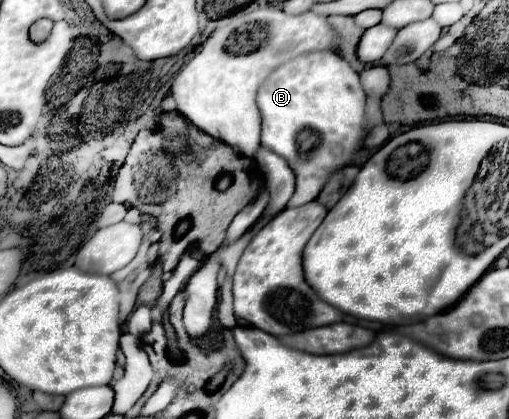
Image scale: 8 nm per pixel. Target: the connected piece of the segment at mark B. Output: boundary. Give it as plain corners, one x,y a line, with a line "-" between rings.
312,51
282,63
258,89
256,103
262,115
262,147
288,159
290,167
298,175
296,191
288,201
288,207
300,207
314,201
330,175
348,165
352,161
352,155
362,149
362,139
366,133
362,127
366,95
360,85
358,73
346,59
342,59
334,51

